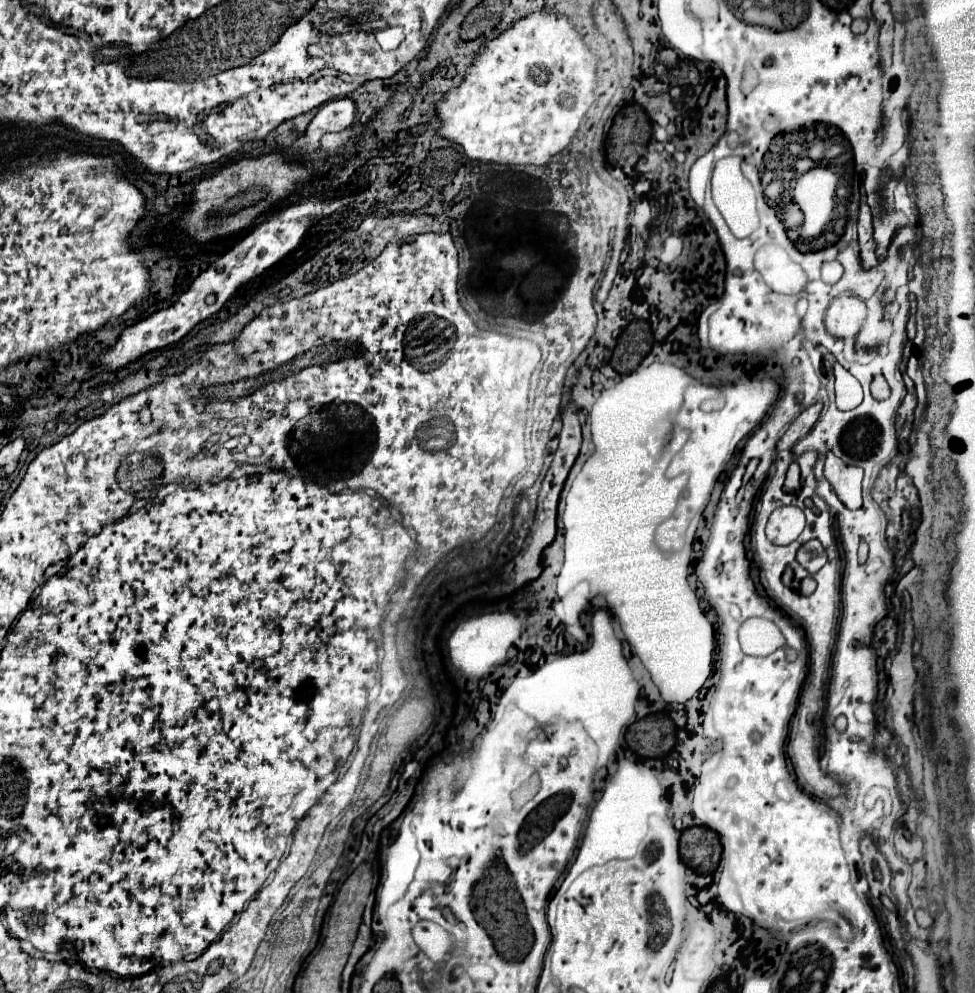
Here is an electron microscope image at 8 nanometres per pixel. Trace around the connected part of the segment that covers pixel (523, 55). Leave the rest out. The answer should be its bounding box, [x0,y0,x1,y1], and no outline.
[436,12,596,166]

